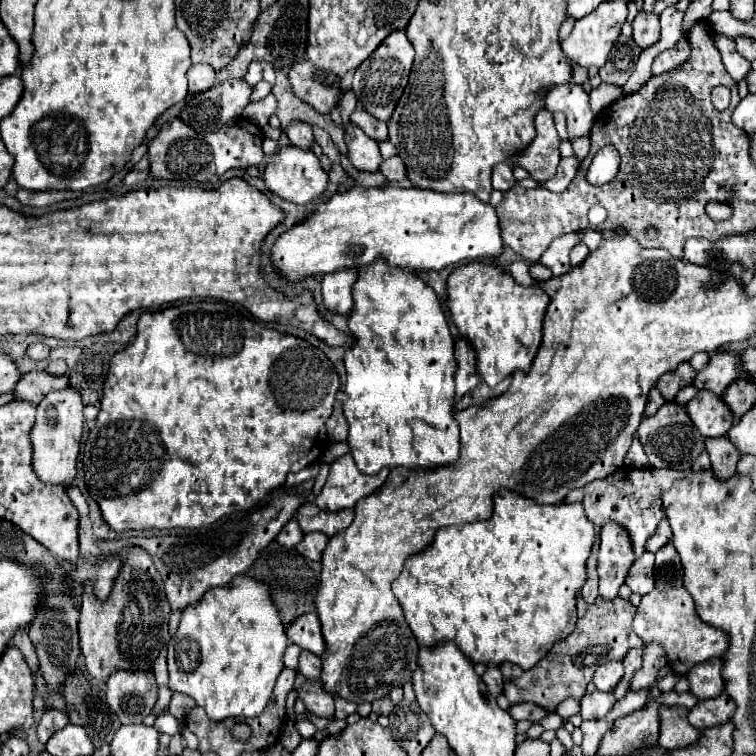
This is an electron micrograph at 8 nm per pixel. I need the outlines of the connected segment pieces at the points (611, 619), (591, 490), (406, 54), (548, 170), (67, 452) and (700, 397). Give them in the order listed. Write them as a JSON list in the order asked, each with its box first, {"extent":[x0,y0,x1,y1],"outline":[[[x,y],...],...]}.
[{"extent":[500,596,644,712],"outline":[[[578,596],[578,622],[576,630],[566,636],[566,640],[560,640],[554,644],[554,648],[544,656],[532,670],[520,670],[518,666],[504,662],[500,664],[500,670],[504,674],[504,696],[510,700],[510,704],[522,704],[522,702],[534,702],[548,712],[554,712],[558,704],[566,698],[580,700],[586,694],[586,686],[592,680],[594,670],[598,664],[606,664],[610,660],[622,660],[630,648],[644,648],[644,642],[638,640],[634,634],[630,622],[634,618],[636,606],[630,604],[630,600],[614,598],[614,600],[598,600],[594,604],[586,604],[582,596]]]},{"extent":[568,468,680,558],"outline":[[[620,468],[618,472],[614,472],[614,476],[608,476],[604,480],[594,480],[590,484],[586,484],[584,488],[574,490],[568,496],[568,502],[582,502],[586,516],[590,518],[590,522],[600,528],[604,526],[608,520],[616,520],[616,522],[626,522],[636,518],[636,524],[622,524],[634,542],[634,554],[636,558],[642,556],[644,552],[644,544],[646,540],[654,534],[654,528],[658,526],[658,522],[664,518],[664,512],[660,510],[660,492],[668,490],[674,480],[680,476],[680,472],[676,470],[638,470],[634,472],[634,468]]]},{"extent":[352,30,414,120],"outline":[[[404,30],[392,32],[376,50],[374,56],[370,56],[370,60],[366,60],[364,64],[360,64],[356,68],[354,74],[354,82],[352,82],[352,90],[358,98],[358,104],[370,112],[372,116],[380,118],[380,120],[388,120],[396,102],[400,100],[404,86],[408,82],[408,74],[412,68],[412,60],[414,60],[414,48],[406,36]]]},{"extent":[512,110,560,180],"outline":[[[540,110],[536,114],[536,138],[534,142],[516,156],[512,162],[526,168],[534,180],[550,180],[556,174],[556,166],[560,162],[560,136],[556,134],[552,114],[548,110]]]},{"extent":[30,386,84,484],"outline":[[[68,386],[64,390],[48,392],[46,398],[38,404],[36,422],[30,432],[30,440],[34,446],[32,466],[36,474],[50,484],[72,484],[76,476],[76,458],[80,452],[80,438],[84,428],[84,416],[82,416],[82,396],[80,390],[74,386]]]},{"extent":[686,392,734,438],"outline":[[[698,392],[688,404],[686,412],[694,426],[708,438],[708,436],[722,436],[732,428],[734,416],[730,408],[726,408],[726,402],[712,394],[712,392]]]}]

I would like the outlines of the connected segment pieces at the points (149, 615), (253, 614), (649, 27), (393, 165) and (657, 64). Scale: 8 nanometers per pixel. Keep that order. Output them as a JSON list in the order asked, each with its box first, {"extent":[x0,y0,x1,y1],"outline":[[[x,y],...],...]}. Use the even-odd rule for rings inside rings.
[{"extent":[80,548,170,682],"outline":[[[124,548],[120,552],[126,558],[112,594],[106,602],[96,600],[96,596],[86,588],[82,594],[80,608],[80,650],[84,656],[86,672],[98,682],[106,682],[116,670],[142,670],[152,672],[156,658],[170,640],[168,618],[170,604],[164,592],[164,582],[154,568],[150,556],[142,548]]]},{"extent":[168,574,288,722],"outline":[[[244,574],[234,576],[230,584],[210,588],[202,602],[184,608],[180,626],[168,644],[168,688],[192,696],[206,710],[208,718],[216,722],[232,716],[260,716],[284,668],[282,656],[286,646],[288,636],[268,584]]]},{"extent":[632,12,660,48],"outline":[[[638,12],[638,16],[632,22],[632,28],[634,28],[632,38],[640,48],[650,48],[660,40],[660,22],[656,14]]]},{"extent":[378,156,406,182],"outline":[[[392,156],[388,160],[382,160],[380,164],[380,170],[378,170],[388,182],[400,182],[406,178],[406,168],[402,164],[402,158],[398,156]]]},{"extent":[652,38,690,74],"outline":[[[680,38],[674,48],[664,50],[662,54],[658,54],[654,58],[652,74],[662,74],[662,72],[668,72],[668,70],[674,70],[676,66],[686,62],[688,58],[690,58],[690,42],[686,38]]]}]

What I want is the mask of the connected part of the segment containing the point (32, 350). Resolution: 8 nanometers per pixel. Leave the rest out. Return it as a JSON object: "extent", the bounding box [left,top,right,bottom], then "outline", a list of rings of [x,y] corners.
{"extent":[28,342,50,360],"outline":[[[34,342],[28,346],[28,356],[32,360],[46,360],[48,354],[50,354],[50,346],[44,342]]]}

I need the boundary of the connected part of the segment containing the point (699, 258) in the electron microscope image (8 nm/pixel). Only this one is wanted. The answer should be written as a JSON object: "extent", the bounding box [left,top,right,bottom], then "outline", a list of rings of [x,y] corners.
{"extent":[684,238,712,266],"outline":[[[690,238],[684,244],[684,260],[692,262],[692,264],[700,264],[706,266],[708,264],[708,254],[712,250],[712,242],[704,240],[704,238]]]}

